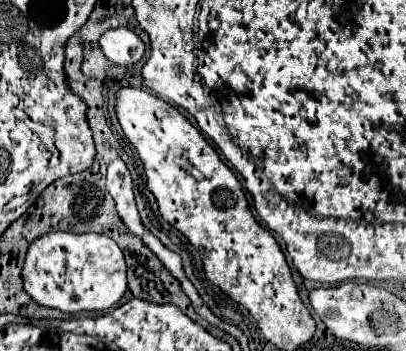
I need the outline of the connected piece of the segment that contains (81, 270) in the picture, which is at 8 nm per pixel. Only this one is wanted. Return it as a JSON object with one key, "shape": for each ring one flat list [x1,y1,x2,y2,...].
{"shape":[[51,232,38,238,30,246,30,298,44,308,56,308,66,314,74,312,102,312,110,310,126,292,126,262,116,242,102,234,72,234,72,232]]}

